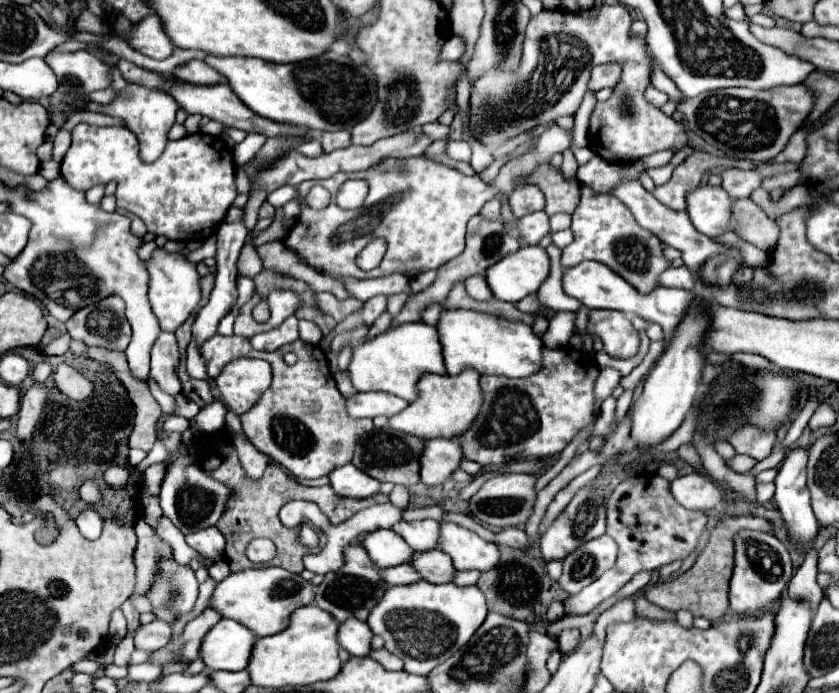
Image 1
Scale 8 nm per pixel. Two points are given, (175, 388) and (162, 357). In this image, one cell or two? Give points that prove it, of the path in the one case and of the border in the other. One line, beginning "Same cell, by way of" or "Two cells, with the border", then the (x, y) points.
Same cell, by way of (168, 373)

